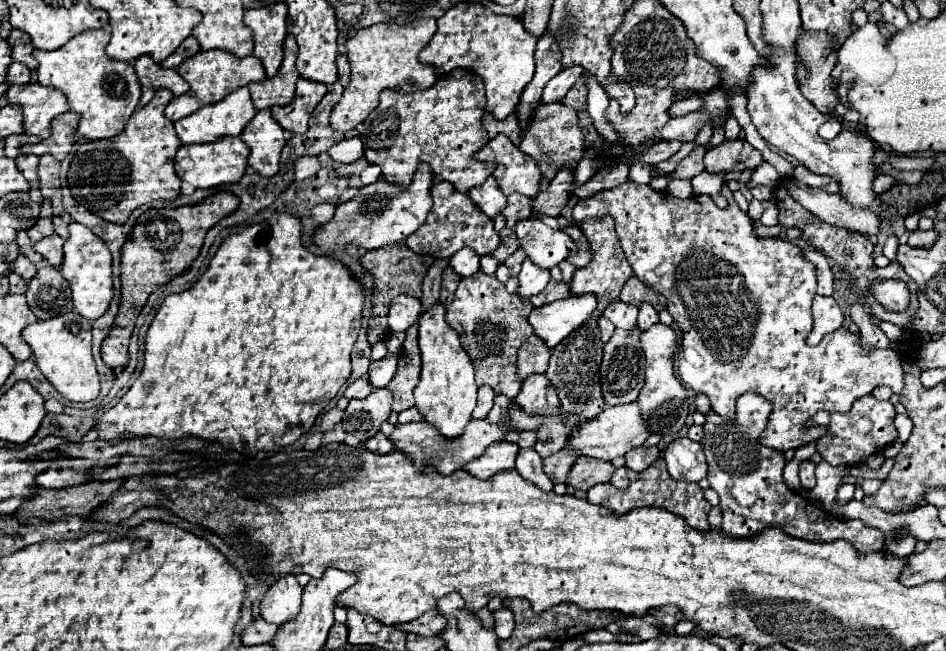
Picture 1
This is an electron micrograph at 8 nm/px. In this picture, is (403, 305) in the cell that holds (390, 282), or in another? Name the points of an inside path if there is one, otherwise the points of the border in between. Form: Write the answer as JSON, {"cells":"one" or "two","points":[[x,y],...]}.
{"cells":"two","points":[[392,332],[388,324],[388,310],[390,304],[392,303],[392,300],[395,297],[398,297],[399,295],[410,295],[416,298],[420,298]]}

